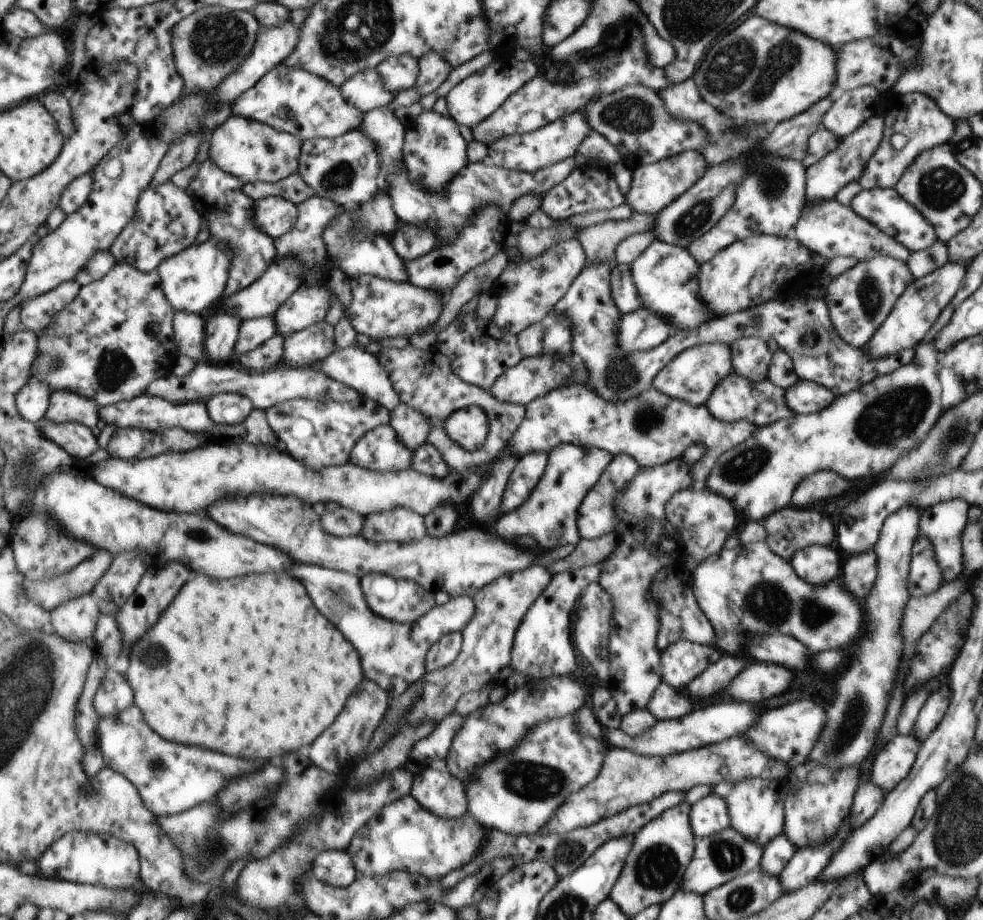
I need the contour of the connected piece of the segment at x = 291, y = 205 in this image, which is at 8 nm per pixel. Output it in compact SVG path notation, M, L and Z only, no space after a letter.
M267 196L257 201L256 222L268 236L275 239L288 234L298 222L299 204L284 197Z

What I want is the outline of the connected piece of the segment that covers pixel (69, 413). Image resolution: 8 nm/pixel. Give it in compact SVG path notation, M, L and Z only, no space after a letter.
M63 390L62 392L53 392L47 420L58 422L58 424L67 422L85 424L98 433L101 430L100 423L103 421L100 410L101 406L96 400Z

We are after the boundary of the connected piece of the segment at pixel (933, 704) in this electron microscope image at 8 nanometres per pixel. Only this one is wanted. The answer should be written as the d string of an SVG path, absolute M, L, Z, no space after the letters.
M942 688L934 700L928 700L918 713L916 724L911 728L911 734L919 741L923 741L940 724L946 710L948 710L948 698L950 698L950 688Z

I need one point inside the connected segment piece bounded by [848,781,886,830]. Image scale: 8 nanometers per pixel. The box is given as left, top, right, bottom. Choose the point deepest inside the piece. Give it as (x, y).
(868, 799)

